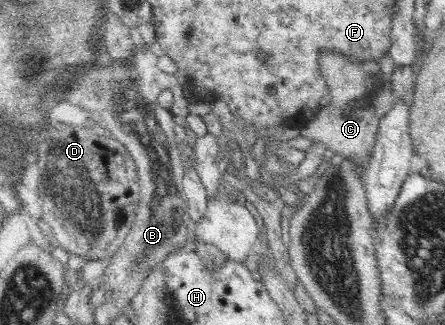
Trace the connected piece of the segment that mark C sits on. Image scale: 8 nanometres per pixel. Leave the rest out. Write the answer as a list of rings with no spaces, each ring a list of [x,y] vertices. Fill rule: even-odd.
[[[322,53],[320,73],[324,75],[324,79],[328,83],[332,99],[298,133],[312,139],[315,143],[324,144],[335,153],[356,162],[356,166],[360,166],[360,175],[363,175],[369,164],[379,121],[394,103],[392,93],[390,93],[390,75],[382,73],[378,63],[372,63],[372,61],[352,63],[352,59],[344,59],[338,53]],[[376,69],[378,69],[378,81],[380,81],[380,95],[378,95],[378,85],[374,79]],[[362,75],[364,77],[368,75],[368,85],[366,85],[366,81],[360,81],[360,79],[364,79]],[[372,81],[374,81],[374,85],[372,85]]]

